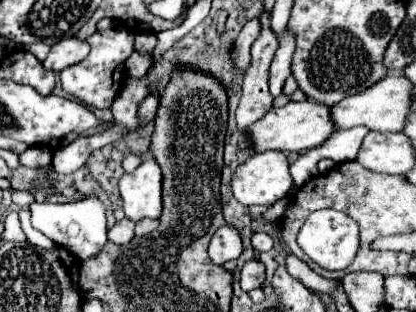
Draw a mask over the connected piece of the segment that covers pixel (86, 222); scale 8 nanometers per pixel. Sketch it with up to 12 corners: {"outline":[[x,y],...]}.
{"outline":[[96,196],[30,204],[32,226],[76,260],[108,242]]}

